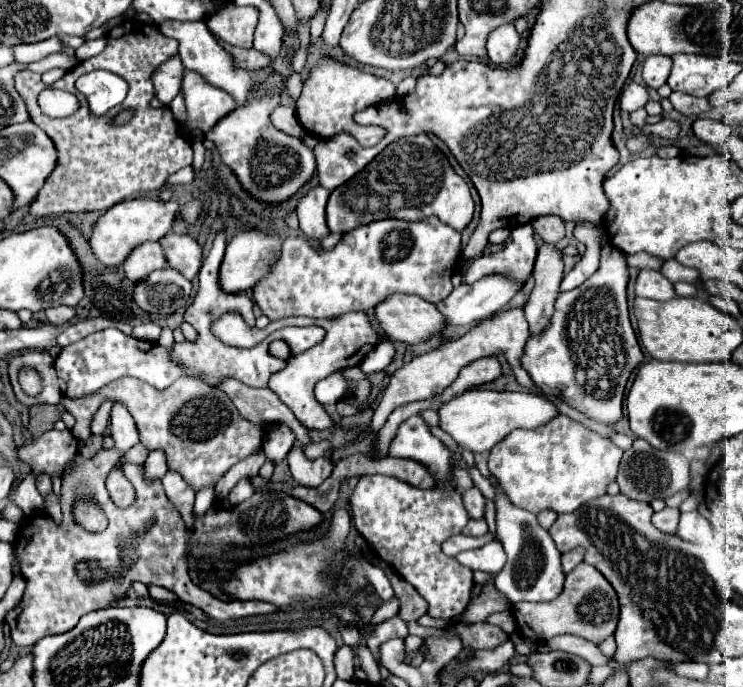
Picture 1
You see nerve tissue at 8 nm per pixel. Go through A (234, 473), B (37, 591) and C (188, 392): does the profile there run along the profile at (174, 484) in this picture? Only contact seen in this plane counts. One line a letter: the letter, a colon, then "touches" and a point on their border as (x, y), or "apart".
A: apart
B: touches (174, 507)
C: touches (183, 479)

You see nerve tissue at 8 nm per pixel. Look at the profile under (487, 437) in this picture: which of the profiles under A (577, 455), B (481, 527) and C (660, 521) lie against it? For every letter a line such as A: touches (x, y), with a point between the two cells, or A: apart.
A: touches (524, 428)
B: apart
C: apart

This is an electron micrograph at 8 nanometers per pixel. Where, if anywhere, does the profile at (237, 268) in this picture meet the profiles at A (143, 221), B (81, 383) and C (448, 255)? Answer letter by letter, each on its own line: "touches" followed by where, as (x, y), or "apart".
A: apart
B: touches (218, 272)
C: touches (270, 266)

